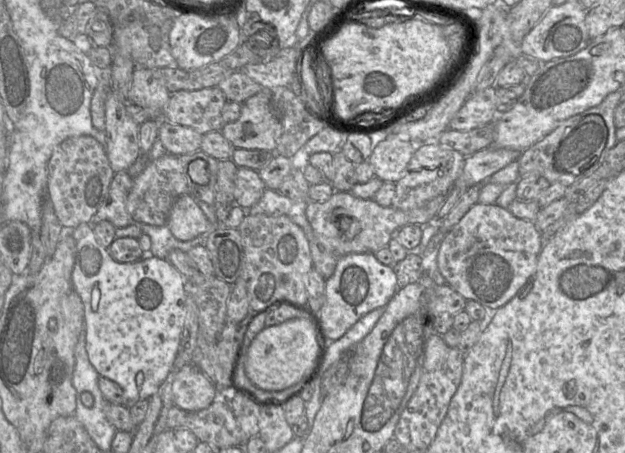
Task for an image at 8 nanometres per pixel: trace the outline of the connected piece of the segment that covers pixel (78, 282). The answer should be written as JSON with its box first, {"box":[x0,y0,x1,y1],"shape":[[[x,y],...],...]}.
{"box":[66,223,187,407],"shape":[[[82,223],[73,230],[66,231],[71,231],[71,235],[76,242],[76,258],[71,273],[71,280],[74,290],[80,297],[84,306],[84,330],[86,334],[85,347],[88,359],[99,376],[116,382],[122,388],[125,397],[127,398],[126,407],[132,406],[139,400],[149,399],[159,390],[159,387],[172,370],[178,352],[180,335],[185,321],[185,301],[187,295],[184,289],[185,277],[167,259],[161,259],[155,256],[143,257],[140,260],[129,263],[121,263],[114,260],[109,254],[107,248],[97,242],[93,232],[93,226],[89,223]]]}

